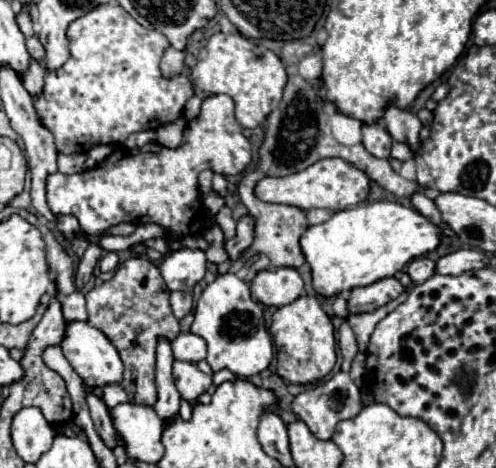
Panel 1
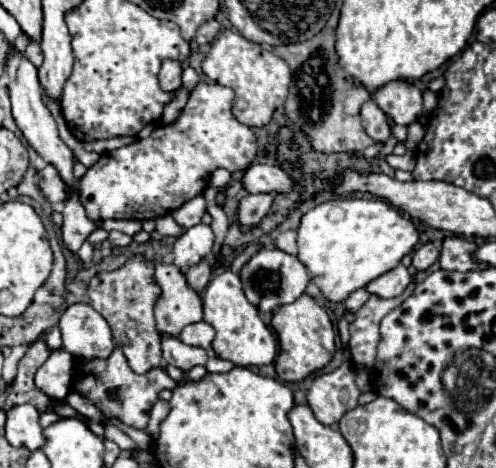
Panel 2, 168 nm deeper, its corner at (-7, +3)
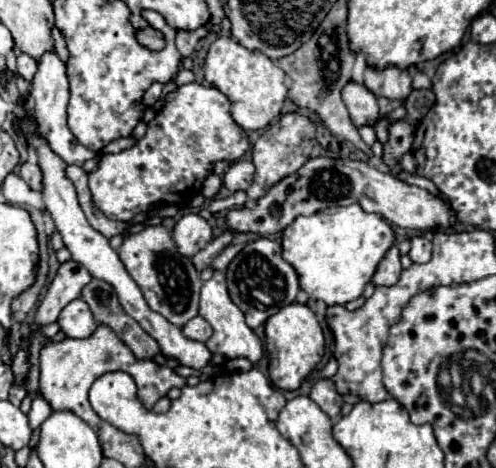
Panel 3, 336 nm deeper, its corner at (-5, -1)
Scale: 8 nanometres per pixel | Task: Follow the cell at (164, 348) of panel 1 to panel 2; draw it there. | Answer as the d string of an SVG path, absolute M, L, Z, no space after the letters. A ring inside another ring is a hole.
M157 264L155 278L163 290L161 298L155 304L159 334L179 336L187 324L203 320L201 298L187 286L187 278L175 264Z

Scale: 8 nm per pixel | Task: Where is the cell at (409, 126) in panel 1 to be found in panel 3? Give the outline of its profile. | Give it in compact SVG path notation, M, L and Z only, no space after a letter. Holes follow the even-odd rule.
M385 66L385 68L365 68L365 86L375 94L375 96L385 96L385 98L397 98L405 100L409 96L411 88L411 72L407 68L397 68L397 66Z

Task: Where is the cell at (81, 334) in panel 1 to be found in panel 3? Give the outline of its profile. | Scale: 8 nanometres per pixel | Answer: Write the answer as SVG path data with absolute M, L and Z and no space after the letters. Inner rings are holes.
M81 298L69 302L61 310L57 322L59 322L61 330L65 332L65 336L69 336L69 338L89 338L93 334L93 330L97 328L89 306Z

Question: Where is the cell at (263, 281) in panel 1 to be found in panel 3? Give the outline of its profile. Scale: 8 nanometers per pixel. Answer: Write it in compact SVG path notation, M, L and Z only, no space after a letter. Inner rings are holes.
M257 238L253 242L247 242L245 248L227 266L227 288L233 304L241 308L245 322L255 330L283 306L295 302L295 296L299 292L299 278L293 266L283 260L281 244L277 240Z

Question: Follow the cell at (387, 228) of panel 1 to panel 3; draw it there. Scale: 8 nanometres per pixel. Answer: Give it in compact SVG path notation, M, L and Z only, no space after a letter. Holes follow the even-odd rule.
M359 204L323 208L311 216L299 216L281 236L283 258L293 264L299 286L313 300L321 300L327 306L347 304L359 298L393 242L391 226L379 214L363 212Z

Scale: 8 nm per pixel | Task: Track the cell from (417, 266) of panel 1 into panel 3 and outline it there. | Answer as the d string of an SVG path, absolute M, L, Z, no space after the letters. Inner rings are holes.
M415 236L411 238L411 250L409 250L409 258L413 262L427 262L431 258L431 242L423 236Z

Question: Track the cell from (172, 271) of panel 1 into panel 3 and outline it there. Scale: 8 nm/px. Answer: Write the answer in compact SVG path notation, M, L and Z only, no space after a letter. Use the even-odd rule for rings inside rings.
M185 214L173 228L173 240L183 256L195 256L213 238L213 230L199 214Z

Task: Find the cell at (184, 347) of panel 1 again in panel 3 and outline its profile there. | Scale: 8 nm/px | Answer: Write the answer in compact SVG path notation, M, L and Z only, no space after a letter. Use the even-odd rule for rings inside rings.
M195 316L193 320L189 320L185 326L183 326L183 334L187 338L193 338L193 340L199 340L199 342L207 342L213 334L213 328L209 326L209 322L201 316Z

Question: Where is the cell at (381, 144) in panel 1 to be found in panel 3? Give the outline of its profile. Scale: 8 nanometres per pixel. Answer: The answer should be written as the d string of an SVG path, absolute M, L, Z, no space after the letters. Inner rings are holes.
M351 80L341 90L341 98L343 98L355 126L363 126L363 124L373 126L375 124L375 120L379 116L379 106L377 106L377 96L373 92L369 92L369 88Z

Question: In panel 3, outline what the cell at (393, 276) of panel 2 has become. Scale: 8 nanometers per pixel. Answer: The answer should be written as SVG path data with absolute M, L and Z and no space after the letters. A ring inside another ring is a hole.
M395 242L393 248L385 252L385 260L377 264L377 272L373 274L373 284L375 286L393 286L397 284L399 276L401 276L401 262L399 262L399 248Z

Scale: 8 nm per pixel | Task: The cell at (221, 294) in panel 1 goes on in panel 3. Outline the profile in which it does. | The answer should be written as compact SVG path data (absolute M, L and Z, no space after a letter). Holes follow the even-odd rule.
M215 270L213 278L203 282L201 288L201 300L199 300L199 316L203 316L211 328L213 328L213 336L205 342L207 348L215 354L215 356L223 356L227 360L231 358L247 358L253 364L257 360L261 360L263 356L263 344L261 340L255 336L255 332L245 324L243 312L231 302L229 292L227 292L227 284L225 284L225 272L223 270Z

